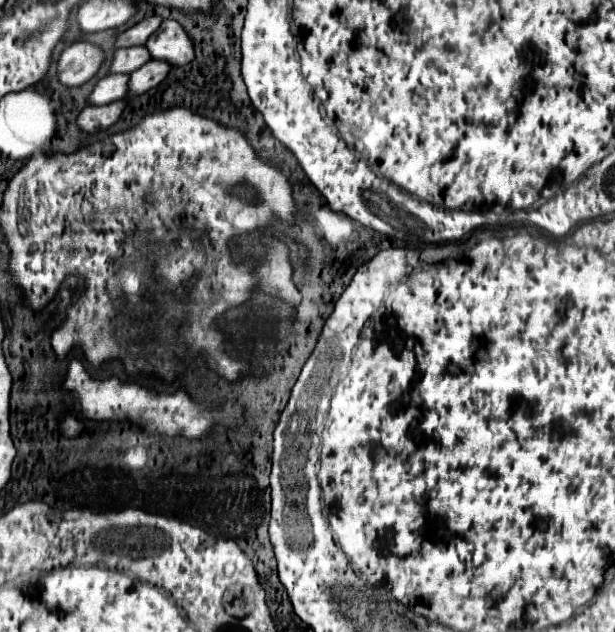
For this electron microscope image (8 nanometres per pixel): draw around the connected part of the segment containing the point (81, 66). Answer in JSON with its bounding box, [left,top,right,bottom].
[56,43,102,87]

